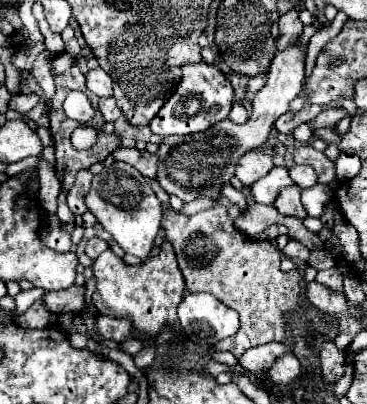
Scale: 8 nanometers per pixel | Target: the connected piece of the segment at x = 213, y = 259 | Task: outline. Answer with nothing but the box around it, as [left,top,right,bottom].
[163,205,301,357]

